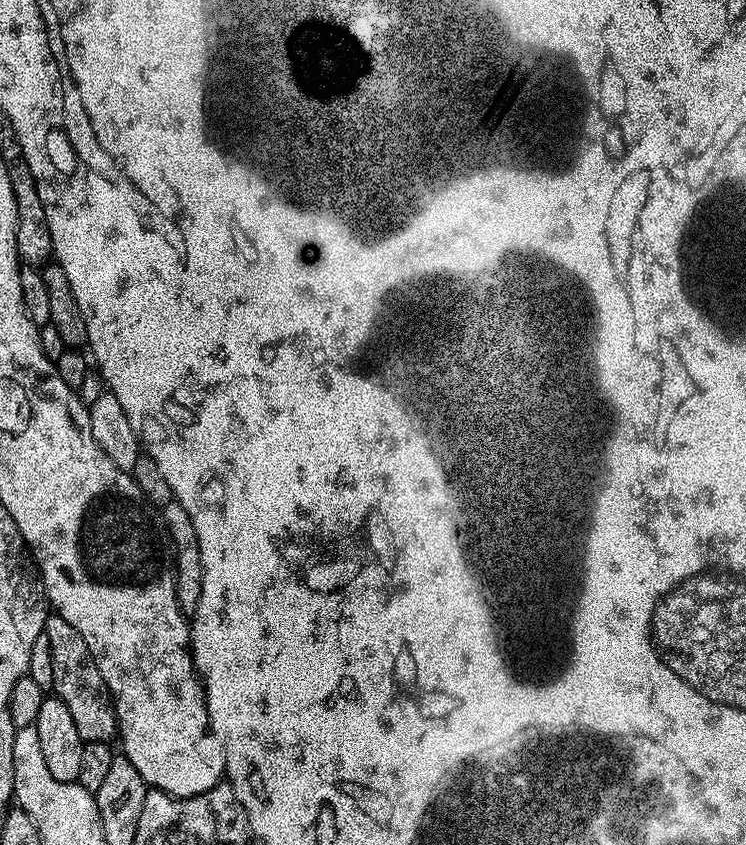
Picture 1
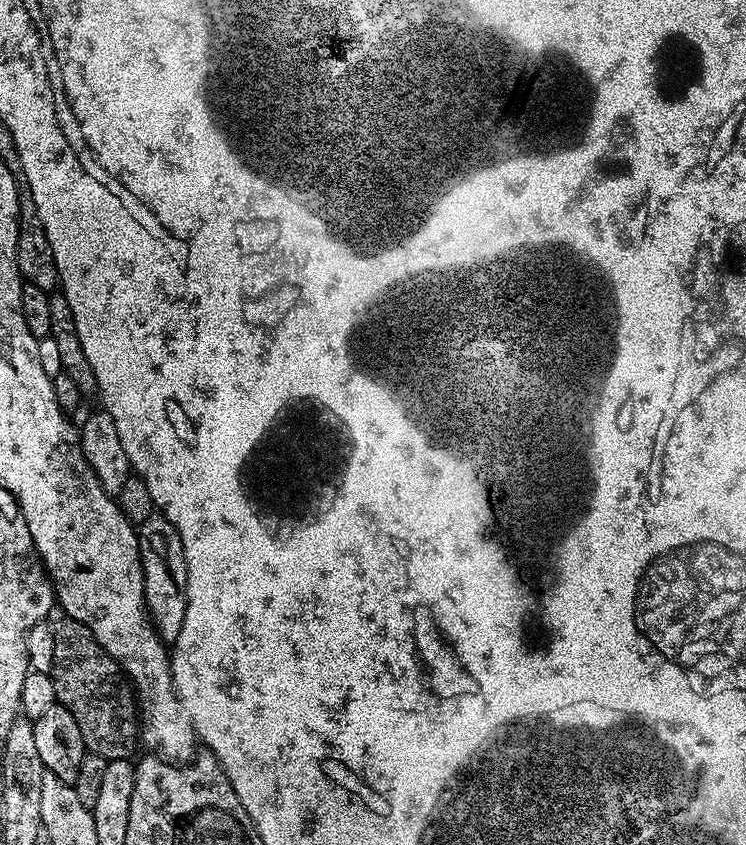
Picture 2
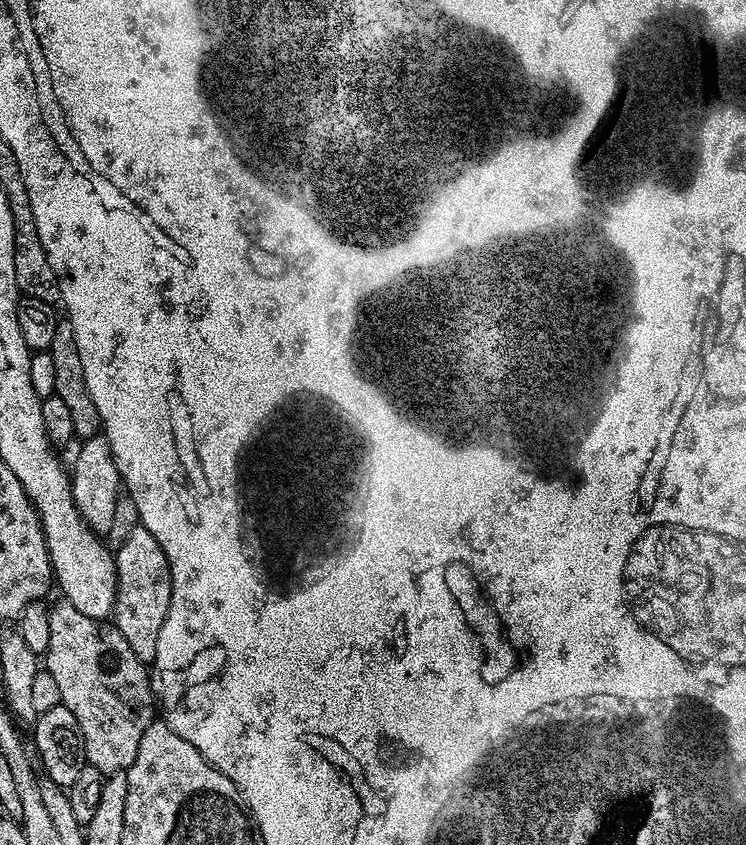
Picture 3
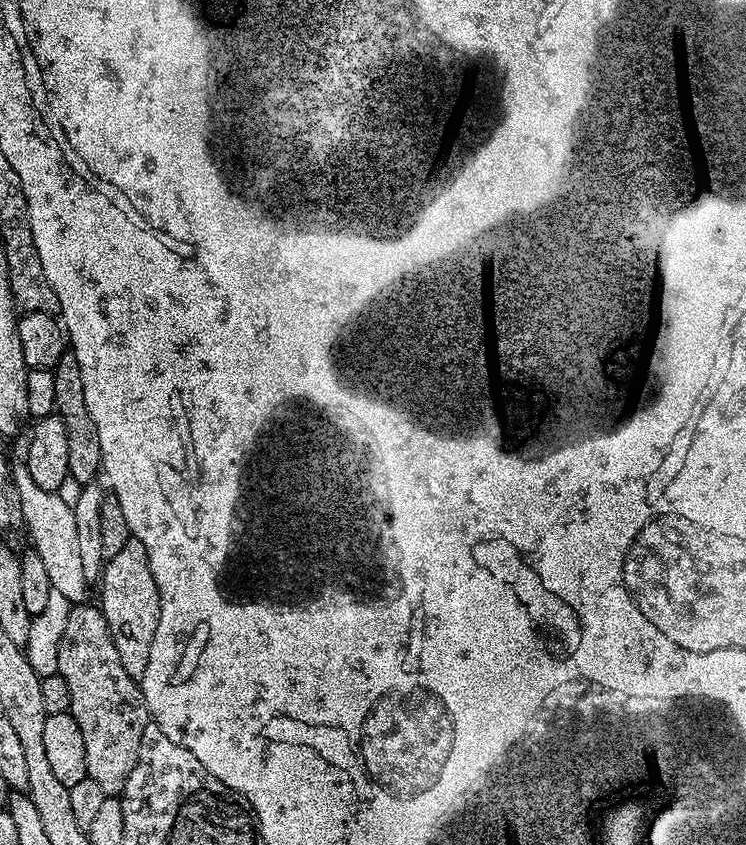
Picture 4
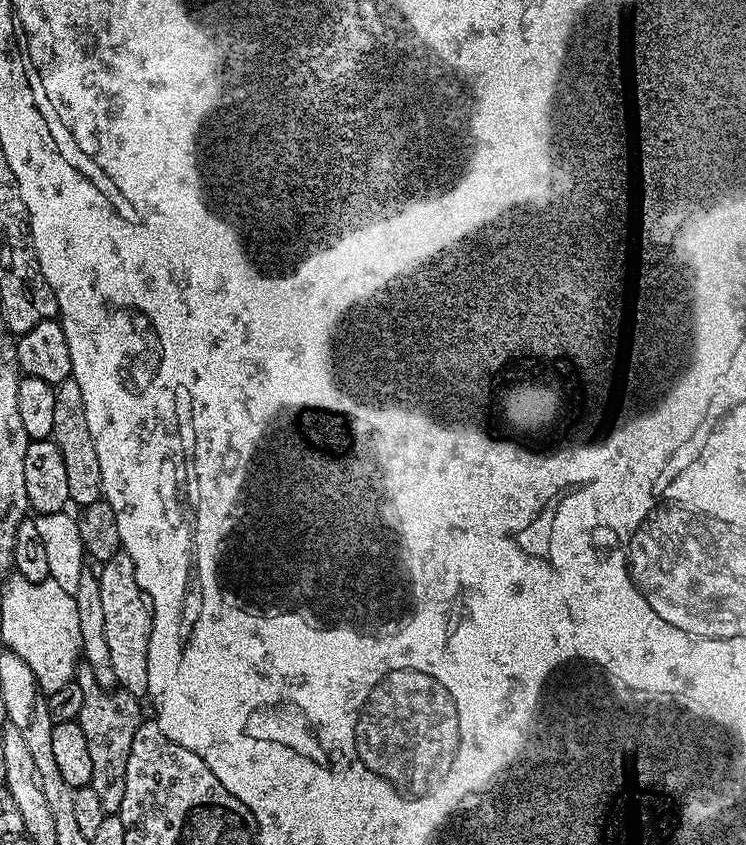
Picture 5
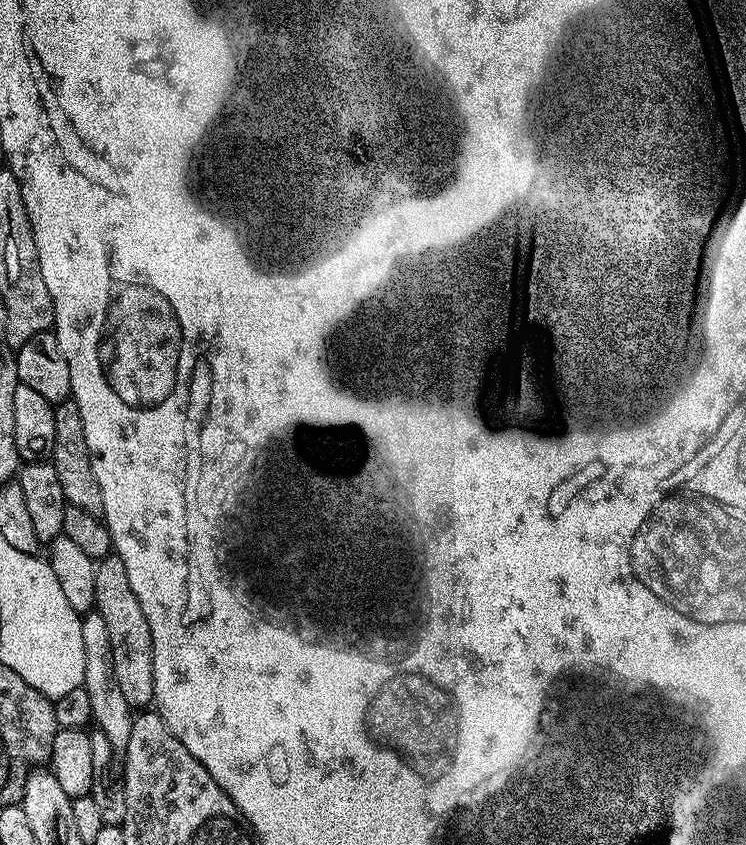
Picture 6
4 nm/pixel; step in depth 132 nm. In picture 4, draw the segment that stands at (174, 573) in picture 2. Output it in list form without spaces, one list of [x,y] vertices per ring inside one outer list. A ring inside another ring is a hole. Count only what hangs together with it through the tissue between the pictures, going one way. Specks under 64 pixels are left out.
[[[135,538],[128,540],[126,546],[122,546],[118,554],[114,554],[114,558],[106,561],[100,573],[98,587],[98,607],[106,618],[106,626],[110,626],[118,658],[121,659],[126,674],[139,678],[146,674],[146,665],[150,662],[150,642],[154,642],[154,630],[158,630],[160,621],[160,595],[146,546],[142,546],[142,542]]]

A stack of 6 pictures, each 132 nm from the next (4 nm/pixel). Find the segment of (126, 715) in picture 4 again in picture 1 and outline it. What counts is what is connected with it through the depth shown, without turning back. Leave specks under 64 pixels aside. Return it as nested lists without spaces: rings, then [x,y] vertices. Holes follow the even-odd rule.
[[[52,614],[44,624],[44,636],[50,638],[54,654],[54,682],[51,691],[55,699],[66,702],[66,710],[70,710],[70,715],[74,717],[74,726],[78,726],[78,734],[86,742],[106,744],[115,741],[118,729],[112,692],[106,686],[86,642],[82,642],[82,634],[78,634],[78,630],[74,630],[74,626],[66,622],[66,618]]]

